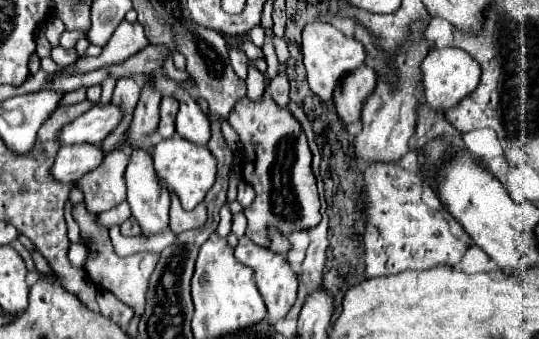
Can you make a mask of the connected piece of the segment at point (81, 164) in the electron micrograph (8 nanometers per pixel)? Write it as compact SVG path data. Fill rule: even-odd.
M81 143L73 147L61 147L51 167L51 175L61 183L77 183L85 173L95 169L101 159L103 151L97 145Z

